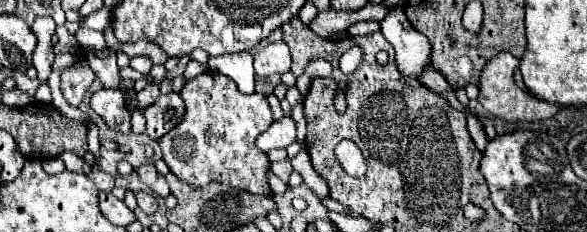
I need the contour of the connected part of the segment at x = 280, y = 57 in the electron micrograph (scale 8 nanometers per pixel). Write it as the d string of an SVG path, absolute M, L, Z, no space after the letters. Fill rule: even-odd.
M284 42L268 44L254 56L254 70L258 76L284 74L290 70L290 48Z

